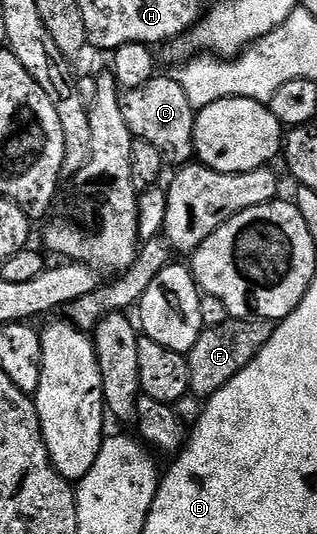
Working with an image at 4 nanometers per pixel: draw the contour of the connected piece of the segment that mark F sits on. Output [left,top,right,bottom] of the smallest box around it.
[187,319,275,399]

